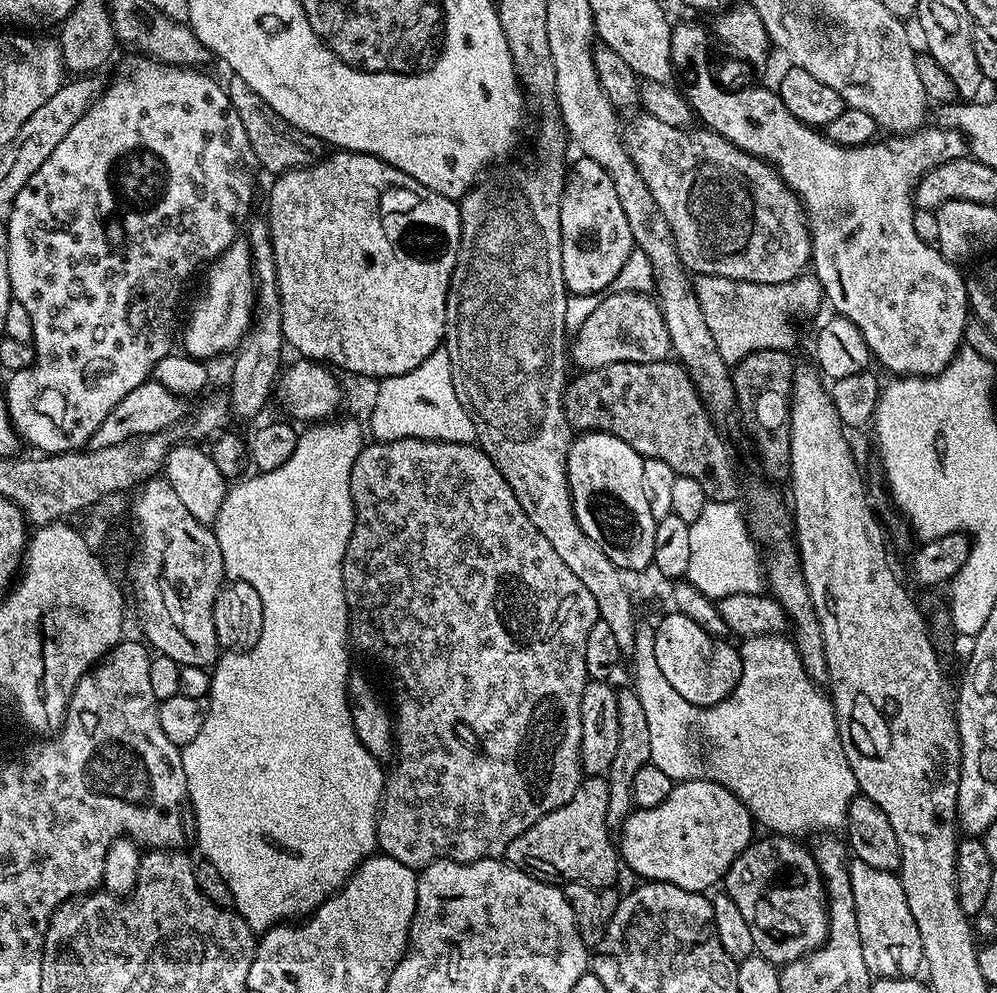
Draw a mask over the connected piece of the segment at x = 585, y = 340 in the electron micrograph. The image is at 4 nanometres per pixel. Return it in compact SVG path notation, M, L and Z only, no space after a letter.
M616 292L613 296L607 296L575 329L580 340L570 350L571 363L576 363L577 369L587 370L614 362L658 362L669 359L673 351L672 339L659 303L651 295L643 296L640 292Z

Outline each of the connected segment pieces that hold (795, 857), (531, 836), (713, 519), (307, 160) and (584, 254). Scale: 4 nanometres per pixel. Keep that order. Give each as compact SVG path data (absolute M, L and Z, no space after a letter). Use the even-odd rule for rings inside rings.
M772 834L768 836L769 840L757 839L749 844L748 849L739 856L737 860L730 866L730 870L724 875L722 881L723 891L728 893L730 899L734 902L734 906L738 906L738 910L742 913L742 918L746 918L746 926L750 926L750 935L754 938L754 949L759 955L765 956L766 959L777 966L783 966L801 960L805 956L816 951L825 940L828 939L828 910L826 907L826 893L824 890L824 881L820 878L820 871L816 865L816 859L812 856L811 851L807 847L803 848L796 838L791 835Z
M604 776L581 779L580 788L574 798L570 798L570 802L546 814L510 842L506 853L507 863L524 872L531 872L537 878L583 882L599 889L615 885L618 848L613 837L612 840L608 837L610 801L606 781Z
M709 502L695 522L689 524L690 566L686 580L713 602L730 594L757 594L762 588L762 558L758 544L750 533L745 513L742 508L740 512L737 504Z
M229 75L227 79L228 97L238 118L242 118L242 130L246 130L246 138L250 138L252 153L256 155L257 165L263 171L265 168L266 171L272 172L271 174L279 174L292 168L307 168L309 164L316 163L325 155L326 145L323 140L306 134L298 130L298 126L286 122L286 118L282 118L282 114L278 114L278 110L274 110L274 106L267 104L261 96L254 94L254 90L250 90L250 86L242 82L242 78Z
M580 156L577 164L567 169L564 189L560 195L561 236L558 249L561 252L561 274L563 287L577 292L580 296L588 296L591 292L603 293L611 280L620 276L628 255L634 252L630 222L626 222L626 214L622 210L622 202L618 202L618 193L614 191L614 182L610 182L610 174L598 166L590 158Z

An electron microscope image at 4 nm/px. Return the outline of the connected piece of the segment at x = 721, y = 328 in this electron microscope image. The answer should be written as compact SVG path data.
M695 275L691 279L692 292L695 295L704 289L709 291L706 302L700 303L704 314L704 321L708 327L711 343L716 343L714 352L737 363L744 360L748 355L760 349L770 351L792 350L798 344L798 334L788 332L788 324L794 326L795 332L799 333L805 327L806 321L800 317L800 275L793 280L781 284L759 284L752 280L735 280L730 277Z

